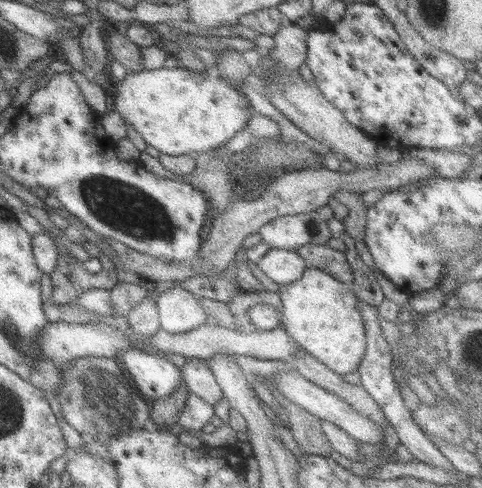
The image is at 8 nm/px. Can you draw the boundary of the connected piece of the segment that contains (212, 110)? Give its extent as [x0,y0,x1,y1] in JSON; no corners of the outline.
[108,64,253,156]

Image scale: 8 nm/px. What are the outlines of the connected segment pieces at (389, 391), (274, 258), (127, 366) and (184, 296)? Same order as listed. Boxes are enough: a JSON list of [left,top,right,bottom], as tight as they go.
[[356,301,453,472],[256,249,308,286],[115,347,181,400],[155,286,207,334]]

